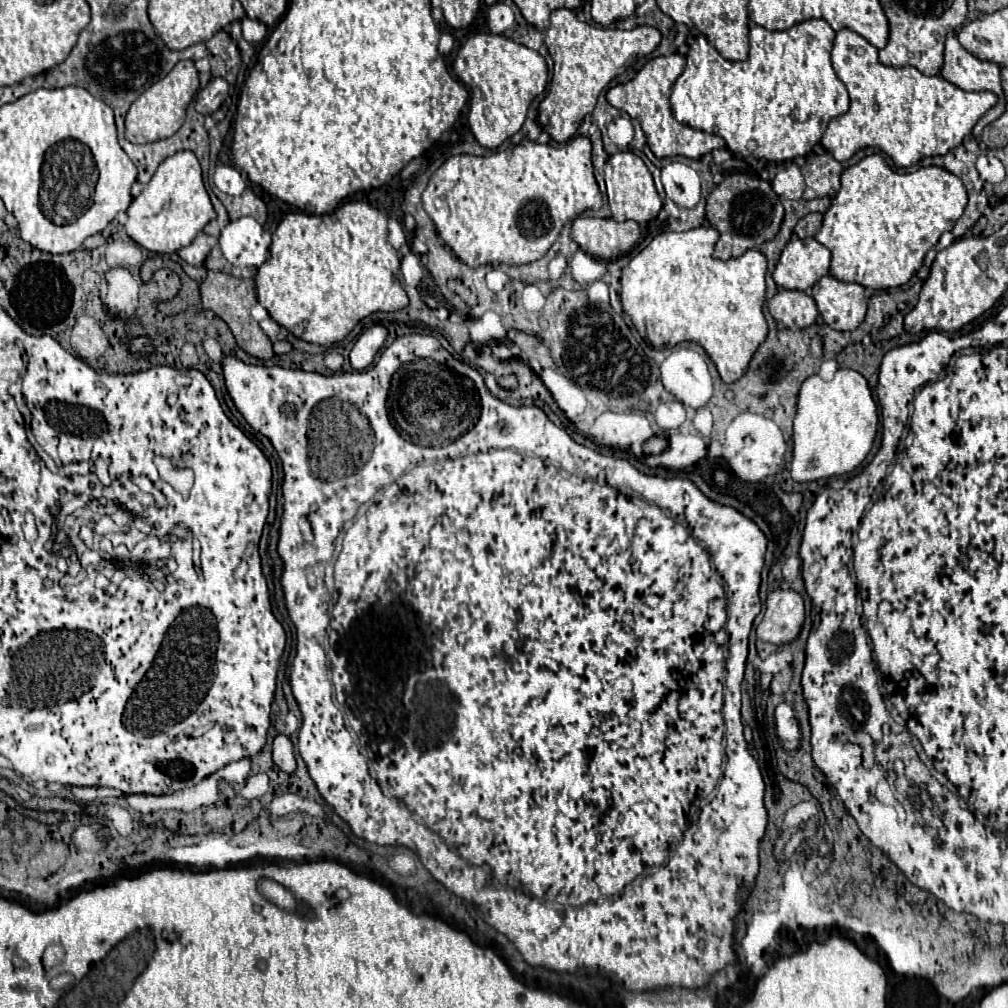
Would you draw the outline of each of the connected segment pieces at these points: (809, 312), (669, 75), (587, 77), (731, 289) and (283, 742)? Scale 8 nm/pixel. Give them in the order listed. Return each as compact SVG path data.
M779 290L769 300L767 308L777 322L783 322L787 328L793 330L811 326L819 314L815 300L799 290Z
M681 54L657 56L657 58L651 58L633 80L629 80L627 84L617 84L617 86L609 88L609 92L607 92L607 100L611 106L625 110L631 118L639 120L639 124L645 132L647 144L657 158L671 158L671 156L701 158L703 154L709 154L717 148L725 148L725 140L721 140L719 136L707 134L703 130L693 130L685 124L679 124L673 118L671 106L669 106L669 94L671 94L675 80L681 76L683 68L685 66L683 66Z
M559 8L551 12L551 24L545 32L545 46L555 62L553 78L545 100L539 104L539 124L555 140L571 140L579 124L587 114L593 112L599 92L637 56L651 54L661 42L661 32L653 26L637 26L633 30L611 30L591 26L577 20L573 10Z
M699 226L687 232L661 232L623 268L619 296L625 314L645 340L655 348L675 346L685 340L697 342L717 366L723 382L729 384L743 376L751 356L767 336L767 322L763 316L767 258L753 248L739 258L725 262L717 260L713 258L713 246L717 240L719 232L711 226Z
M285 734L275 736L273 740L273 762L287 774L295 770L295 756L293 756L293 744Z

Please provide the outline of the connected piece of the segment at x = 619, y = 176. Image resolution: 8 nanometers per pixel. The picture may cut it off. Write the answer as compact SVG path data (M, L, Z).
M617 152L607 160L604 168L604 180L606 184L606 194L608 206L613 212L613 220L625 222L625 220L635 220L640 225L646 225L651 218L659 214L663 202L655 190L653 176L647 170L645 162L633 154L633 152Z

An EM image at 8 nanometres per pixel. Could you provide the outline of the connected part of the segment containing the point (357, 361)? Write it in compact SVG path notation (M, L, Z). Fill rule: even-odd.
M375 324L375 326L367 328L367 330L359 336L359 340L355 342L355 346L353 346L351 354L349 354L353 368L357 368L357 370L367 368L367 366L373 362L375 354L381 350L385 338L387 338L387 328L385 328L385 326Z

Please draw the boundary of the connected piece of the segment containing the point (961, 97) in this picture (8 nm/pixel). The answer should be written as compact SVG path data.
M847 28L837 32L831 60L837 76L847 86L851 96L849 112L839 118L833 118L821 139L822 146L825 146L839 162L849 160L857 150L867 146L883 150L887 156L895 160L897 168L909 168L927 156L943 156L949 150L957 148L963 136L971 134L977 120L997 104L997 96L993 92L965 92L955 84L947 82L943 76L925 76L913 66L905 68L883 66L877 58L877 48L871 46L857 32Z

